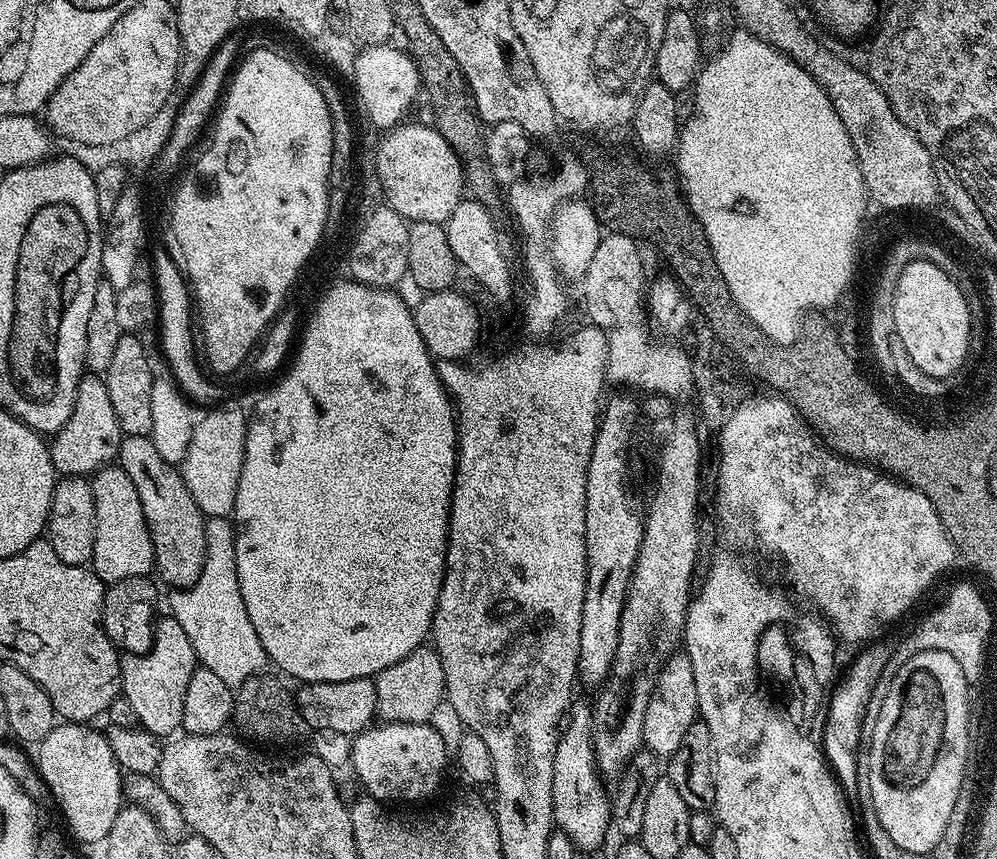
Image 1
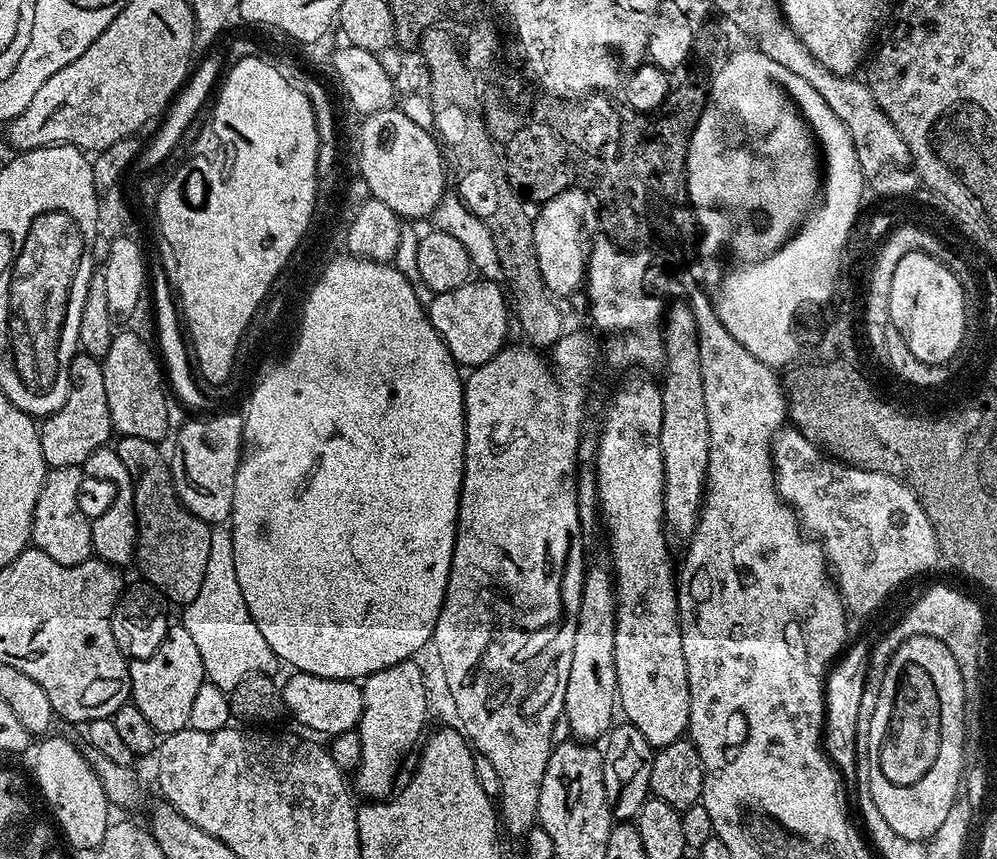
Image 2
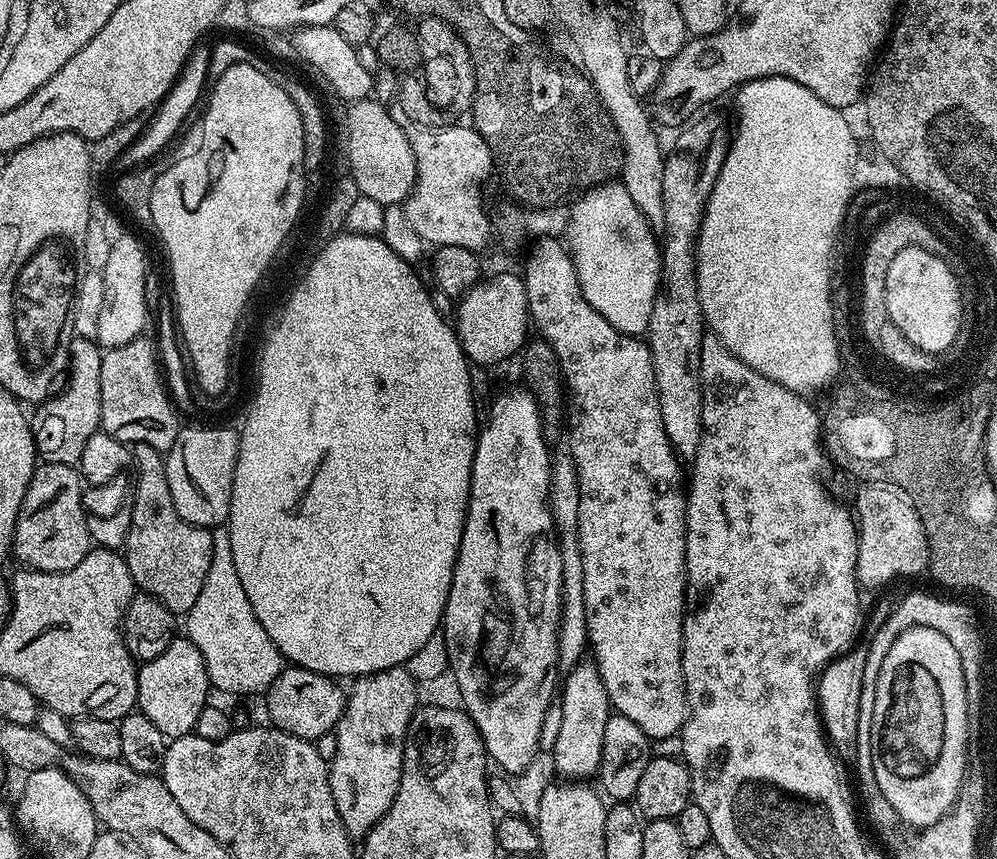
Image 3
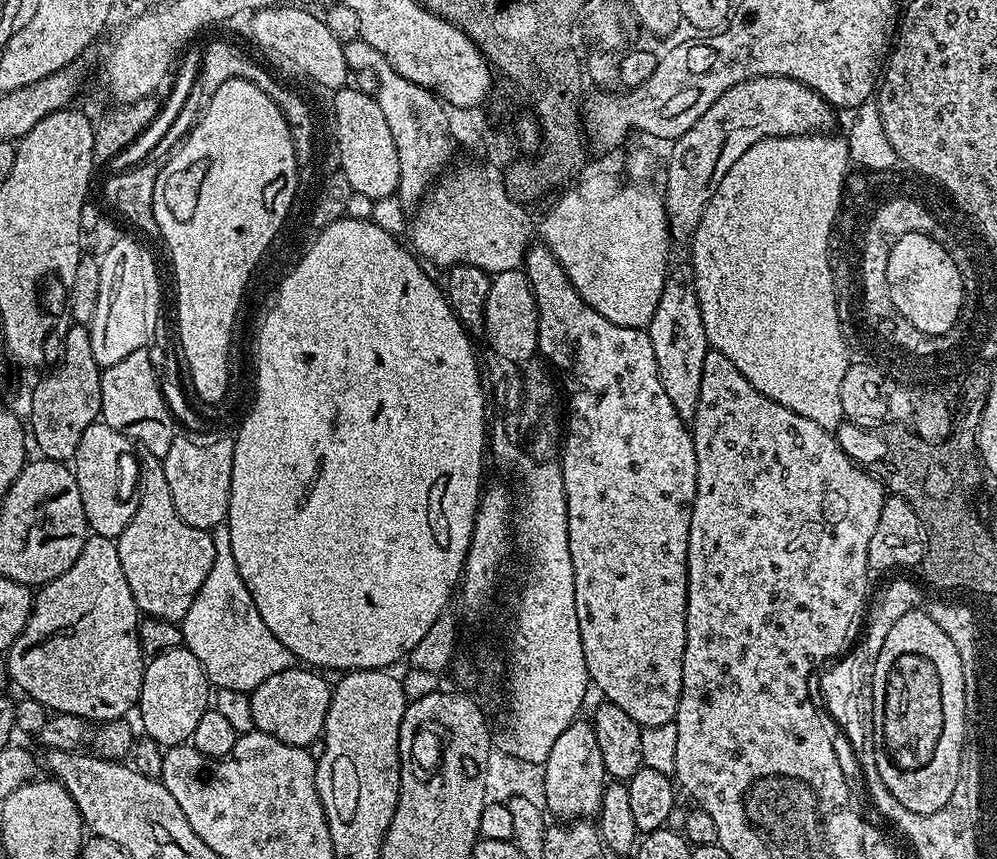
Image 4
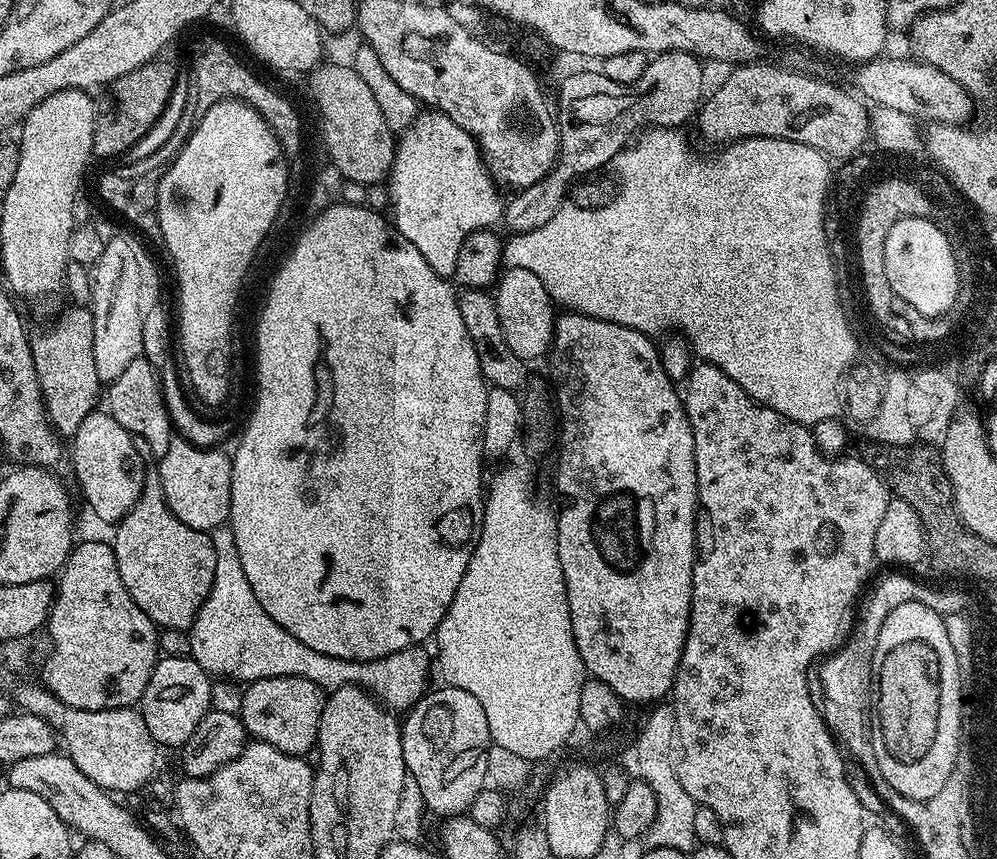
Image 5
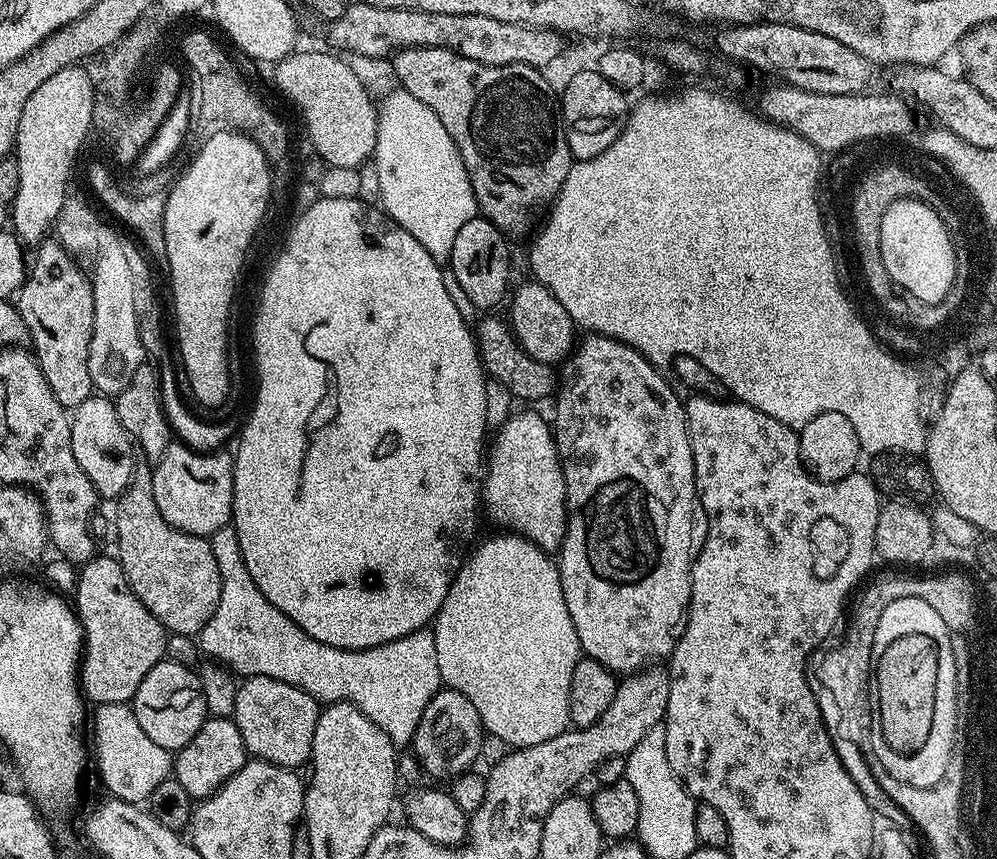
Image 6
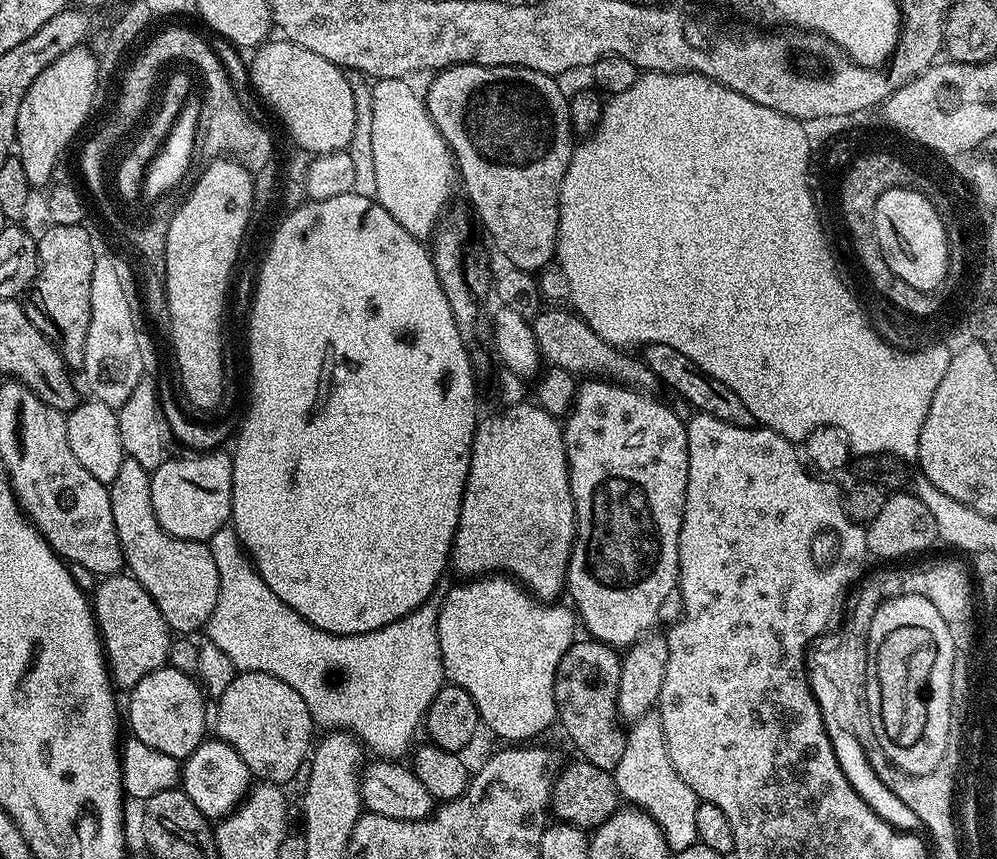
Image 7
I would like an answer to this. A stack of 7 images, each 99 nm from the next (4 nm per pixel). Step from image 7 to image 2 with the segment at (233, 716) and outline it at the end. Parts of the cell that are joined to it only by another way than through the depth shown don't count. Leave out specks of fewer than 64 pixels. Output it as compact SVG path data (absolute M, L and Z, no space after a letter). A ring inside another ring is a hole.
M293 671L292 677L282 684L282 704L304 728L321 732L324 736L340 736L357 727L362 718L364 690L354 680L331 680L314 674Z

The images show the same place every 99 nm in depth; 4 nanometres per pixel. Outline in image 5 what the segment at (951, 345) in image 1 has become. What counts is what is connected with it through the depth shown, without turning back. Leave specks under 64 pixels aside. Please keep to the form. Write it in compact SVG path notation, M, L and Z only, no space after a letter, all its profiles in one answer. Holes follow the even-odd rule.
M905 216L890 226L890 234L886 234L886 277L896 299L910 302L919 314L929 316L951 304L955 296L955 273L948 246L935 220Z

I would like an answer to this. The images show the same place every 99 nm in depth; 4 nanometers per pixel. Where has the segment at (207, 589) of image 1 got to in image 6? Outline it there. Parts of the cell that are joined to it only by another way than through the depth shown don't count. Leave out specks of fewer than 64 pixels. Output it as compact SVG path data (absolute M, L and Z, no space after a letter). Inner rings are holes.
M219 528L210 539L214 550L214 562L218 562L220 601L210 622L206 622L206 626L198 633L201 653L241 677L269 676L278 682L298 686L324 706L343 700L350 702L355 708L362 710L362 714L366 714L366 718L370 718L374 726L382 729L392 739L393 744L411 745L412 736L416 733L416 727L422 718L422 710L426 710L427 704L442 688L438 674L438 650L434 650L434 634L431 630L427 627L419 628L417 632L406 634L394 642L363 648L360 652L326 646L318 642L318 638L310 638L306 630L302 630L294 621L286 618L286 614L278 610L278 606L271 604L262 594L262 590L258 590L258 586L254 586L254 578L250 578L240 553L235 528Z

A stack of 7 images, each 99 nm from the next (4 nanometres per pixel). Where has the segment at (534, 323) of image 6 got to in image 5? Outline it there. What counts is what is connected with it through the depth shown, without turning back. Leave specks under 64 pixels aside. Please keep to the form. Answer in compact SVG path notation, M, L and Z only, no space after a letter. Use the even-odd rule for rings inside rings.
M508 268L495 285L494 299L498 322L502 326L508 349L525 362L536 360L539 356L547 357L552 346L552 336L556 332L558 312L551 294L546 286L542 286L542 278L536 277L530 270Z

